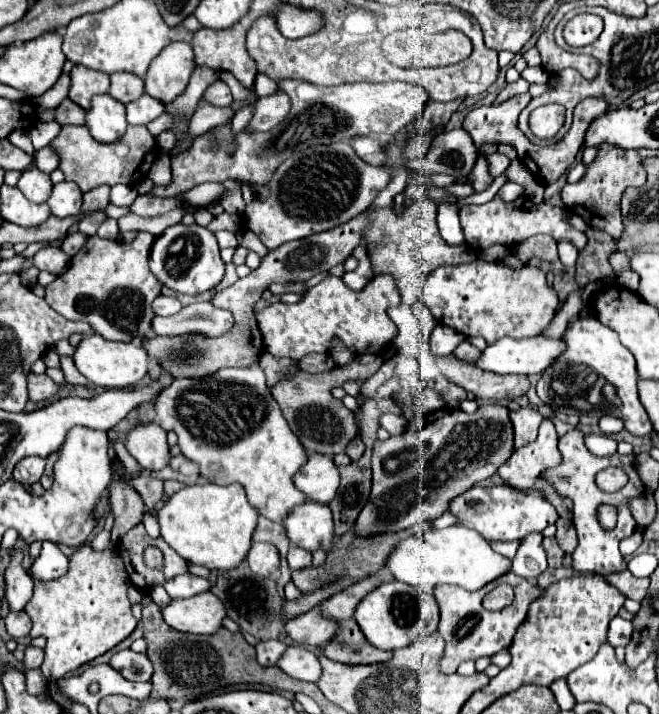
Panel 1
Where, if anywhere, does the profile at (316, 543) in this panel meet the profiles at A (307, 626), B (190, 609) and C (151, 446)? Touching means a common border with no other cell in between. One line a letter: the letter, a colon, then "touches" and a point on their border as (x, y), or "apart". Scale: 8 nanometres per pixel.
A: apart
B: apart
C: apart

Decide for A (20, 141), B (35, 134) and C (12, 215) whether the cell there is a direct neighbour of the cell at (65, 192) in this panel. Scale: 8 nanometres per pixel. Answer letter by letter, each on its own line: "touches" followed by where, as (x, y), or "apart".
A: apart
B: apart
C: touches (49, 208)

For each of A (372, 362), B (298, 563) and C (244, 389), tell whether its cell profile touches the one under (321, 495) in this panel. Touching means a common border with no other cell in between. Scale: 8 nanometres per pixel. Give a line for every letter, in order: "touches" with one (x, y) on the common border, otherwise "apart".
A: touches (321, 453)
B: apart
C: touches (294, 482)

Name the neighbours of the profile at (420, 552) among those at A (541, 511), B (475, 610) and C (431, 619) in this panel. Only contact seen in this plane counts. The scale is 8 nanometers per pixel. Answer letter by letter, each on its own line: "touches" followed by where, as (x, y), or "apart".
A: touches (476, 531)
B: touches (459, 586)
C: touches (408, 583)

